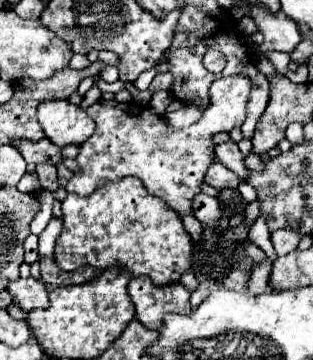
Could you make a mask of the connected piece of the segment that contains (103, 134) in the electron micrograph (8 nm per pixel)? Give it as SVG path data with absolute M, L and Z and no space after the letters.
M233 74L233 76L225 76L225 78L215 80L211 86L211 106L205 110L205 114L199 122L195 122L193 126L183 128L183 130L171 130L165 124L165 118L153 114L151 108L147 108L147 106L145 108L137 106L137 114L135 114L133 104L121 104L115 100L95 102L93 106L87 108L87 114L97 122L97 128L95 128L93 136L79 148L79 156L77 156L77 162L81 164L83 170L79 174L73 174L73 178L69 180L65 190L79 194L79 196L87 196L91 190L97 190L105 182L115 182L115 180L121 180L125 176L135 176L145 184L149 194L163 198L181 216L193 214L193 208L191 208L193 198L197 194L201 194L201 184L203 184L205 172L215 158L213 136L217 132L231 132L233 128L237 128L245 122L245 116L247 116L245 108L247 108L251 88L253 88L251 78L245 78L241 74Z

